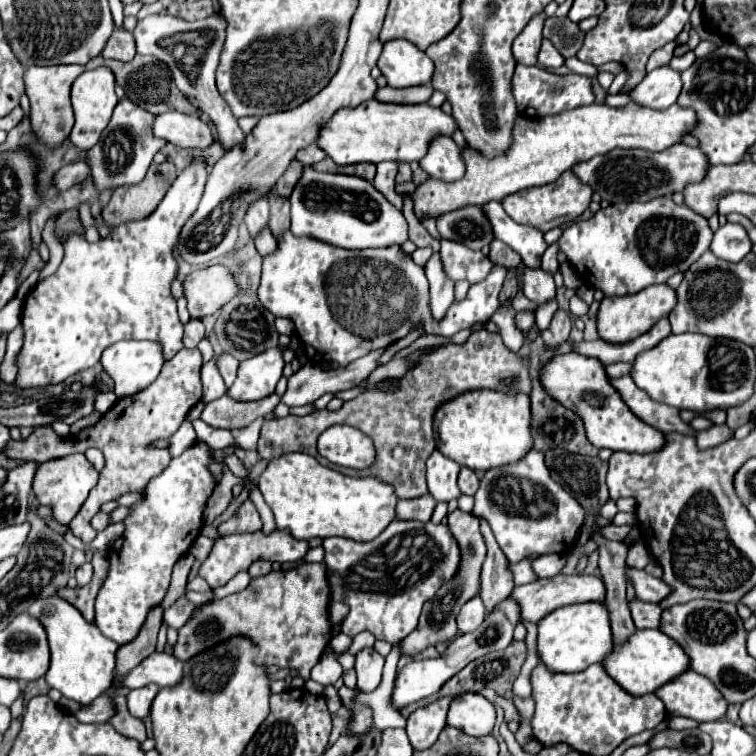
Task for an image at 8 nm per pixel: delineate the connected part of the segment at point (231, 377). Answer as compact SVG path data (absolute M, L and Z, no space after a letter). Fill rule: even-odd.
M229 354L219 356L219 372L221 372L221 376L223 376L227 386L231 386L235 382L237 368L239 368L239 362L233 360L233 356L229 356Z

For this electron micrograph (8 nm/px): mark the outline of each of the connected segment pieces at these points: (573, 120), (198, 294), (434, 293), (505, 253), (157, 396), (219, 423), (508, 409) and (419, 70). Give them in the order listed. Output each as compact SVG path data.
M591 104L557 116L519 116L513 128L513 146L505 156L487 160L473 148L463 150L463 158L467 162L465 176L449 184L429 178L421 186L417 186L417 190L411 194L415 202L415 214L429 214L437 218L461 206L477 206L489 200L503 200L505 196L515 194L519 190L555 182L573 164L591 160L593 156L611 152L615 148L643 148L649 152L659 152L673 146L673 142L677 144L681 136L689 132L689 128L693 128L693 124L695 112L679 108L677 104L673 104L665 112L653 112L651 108L641 108L635 104L629 104L625 108Z
M213 264L191 272L183 288L191 318L205 318L221 310L241 292L233 272L225 264Z
M433 254L431 260L425 264L425 274L429 280L429 308L433 320L443 320L449 306L453 304L453 282L443 276L441 258L439 254Z
M493 240L491 242L489 260L493 260L493 264L497 264L497 266L517 268L517 264L521 262L521 256L517 256L517 252L513 252L513 248L509 248L507 244L503 244L501 240Z
M183 348L171 360L167 360L163 364L163 370L153 384L149 384L141 392L119 398L115 402L115 406L109 412L105 412L97 424L87 426L81 432L69 434L65 438L59 436L51 426L39 426L27 438L9 442L9 448L5 448L5 452L11 458L23 460L23 462L27 462L27 460L45 462L51 458L67 456L71 452L85 452L87 448L99 448L103 452L105 468L99 474L99 482L89 492L89 498L85 500L85 504L81 506L81 510L75 514L75 518L69 524L73 534L77 538L81 538L85 544L89 544L97 536L97 530L89 526L89 520L99 512L99 506L103 502L115 500L121 494L141 490L141 486L145 486L145 480L151 480L153 476L157 476L157 472L161 472L169 464L171 456L169 456L167 448L151 450L147 446L153 440L171 438L171 434L185 420L187 412L197 402L201 402L201 396L203 396L201 394L201 378L199 378L201 364L203 364L203 358L197 348L193 348L193 350Z
M271 394L265 400L259 402L249 402L241 404L235 400L229 400L221 396L219 400L213 400L205 404L205 410L201 414L201 420L215 426L215 428L227 428L227 430L237 430L249 426L253 420L263 418L275 410L279 404L279 396Z
M467 392L449 400L435 414L435 426L439 422L437 448L475 472L487 472L491 468L503 468L519 462L533 448L531 434L531 402L529 396L501 396L501 392Z
M407 40L385 42L377 66L393 88L429 84L435 70L433 60Z

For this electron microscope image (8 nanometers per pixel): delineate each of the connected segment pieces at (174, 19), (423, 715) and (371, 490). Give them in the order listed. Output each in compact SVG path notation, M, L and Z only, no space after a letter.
M213 12L211 16L195 22L171 14L149 14L137 22L133 36L137 42L137 52L149 54L165 62L173 74L177 88L185 96L199 102L197 106L213 120L213 126L217 130L217 142L227 148L233 148L243 142L245 134L241 132L237 118L233 116L229 104L225 104L225 100L221 98L215 86L215 70L219 66L221 48L225 44L225 30L227 30L227 20L219 12Z
M459 694L437 698L435 702L423 706L423 708L417 708L415 712L409 714L405 730L407 730L407 736L409 736L413 748L425 750L431 744L435 744L441 730L447 726L447 710L457 696Z
M289 452L273 458L259 474L257 486L275 514L279 530L289 530L297 540L345 536L359 542L373 540L395 520L397 498L393 488L377 478L351 478L321 466L313 456Z

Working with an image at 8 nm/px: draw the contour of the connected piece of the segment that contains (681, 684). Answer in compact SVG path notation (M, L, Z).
M689 670L677 680L661 686L655 692L669 714L685 716L697 722L721 720L727 712L727 700L717 692L709 678Z

